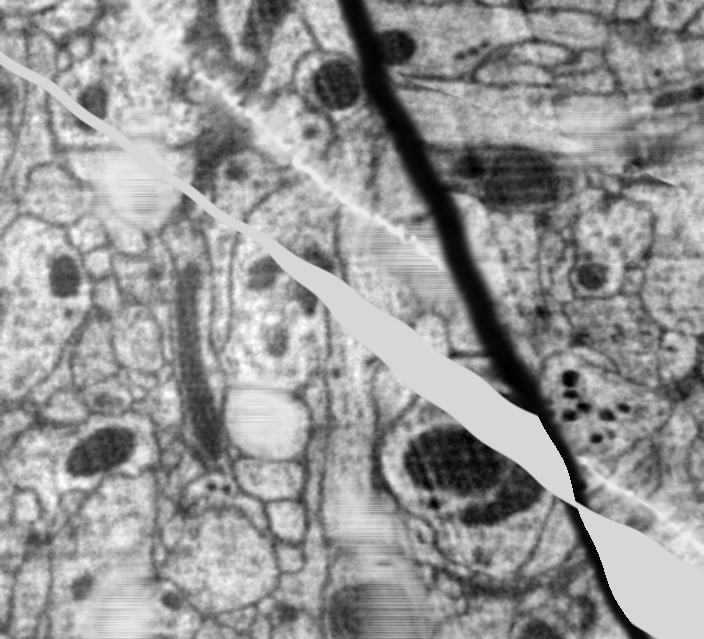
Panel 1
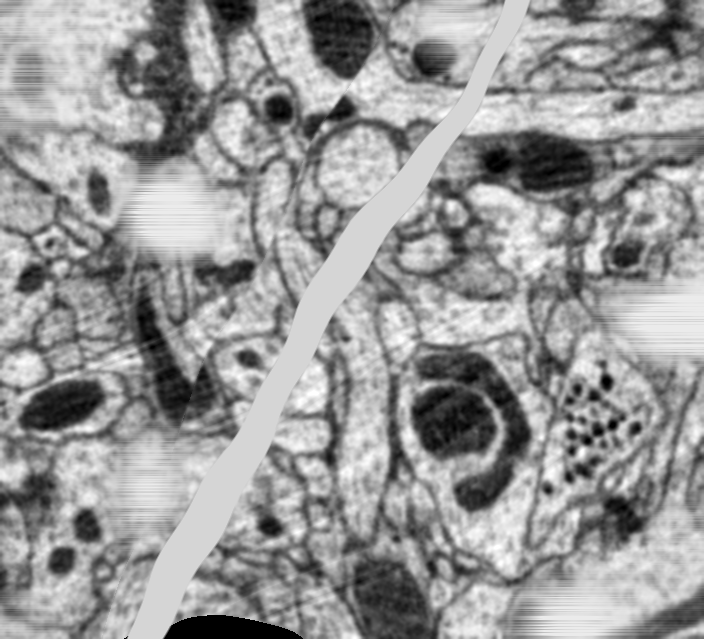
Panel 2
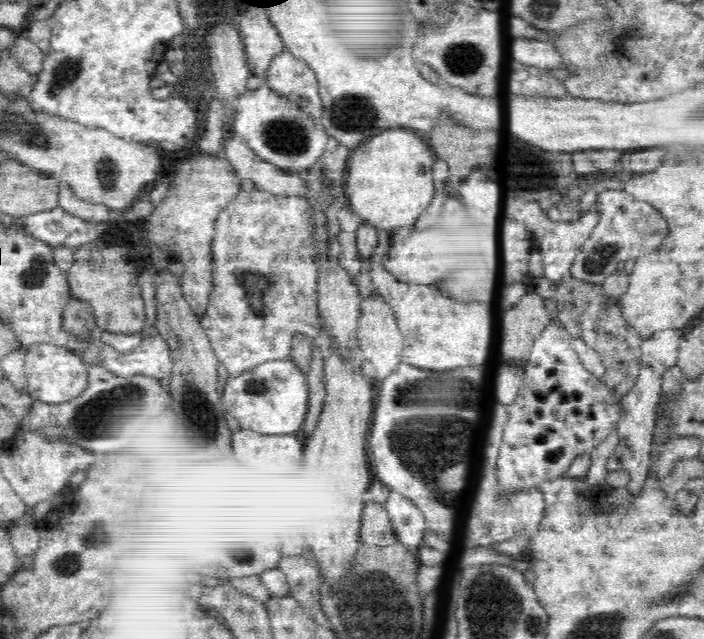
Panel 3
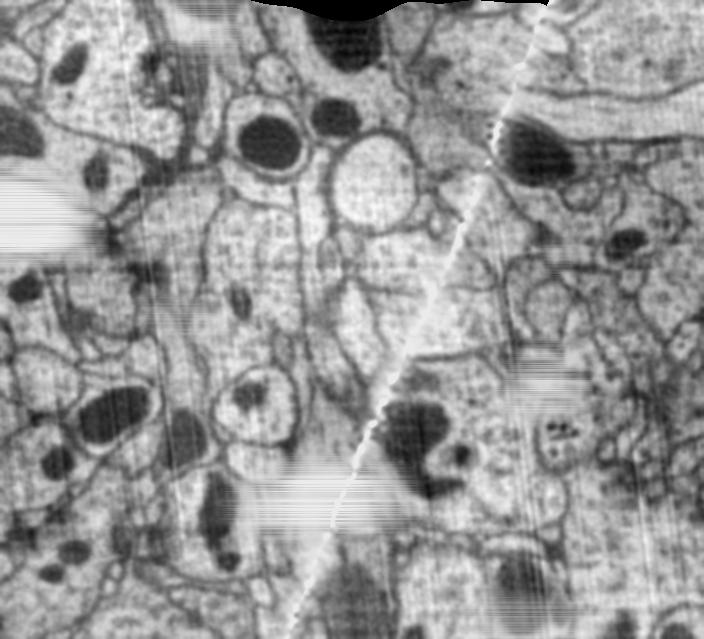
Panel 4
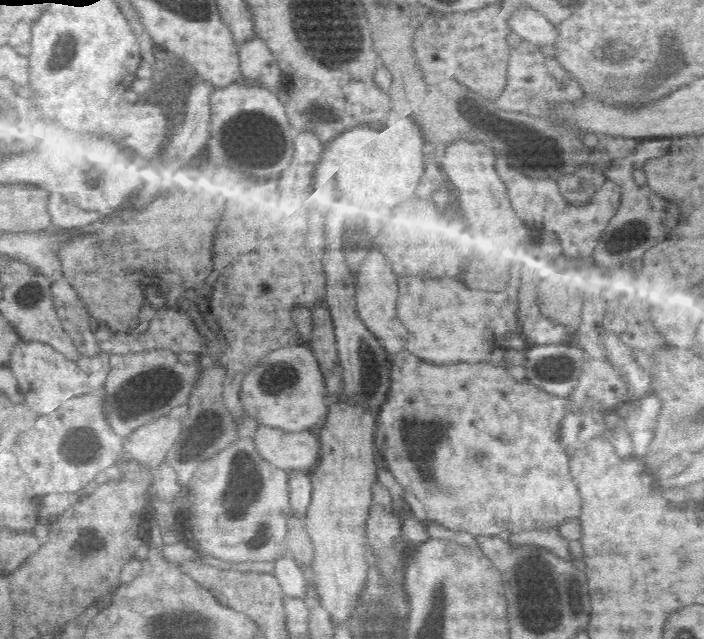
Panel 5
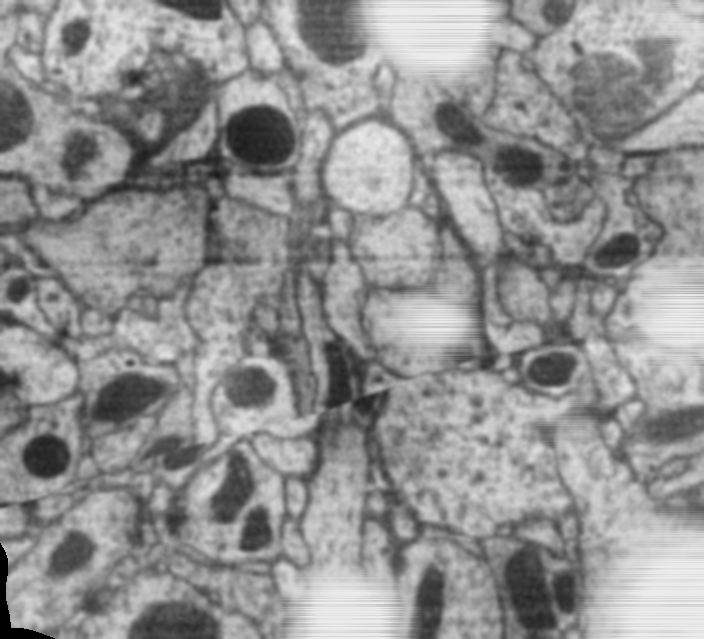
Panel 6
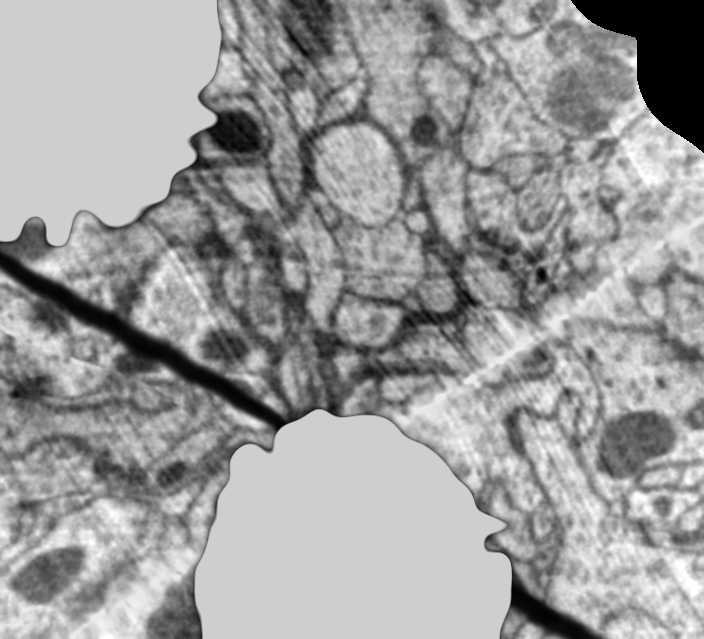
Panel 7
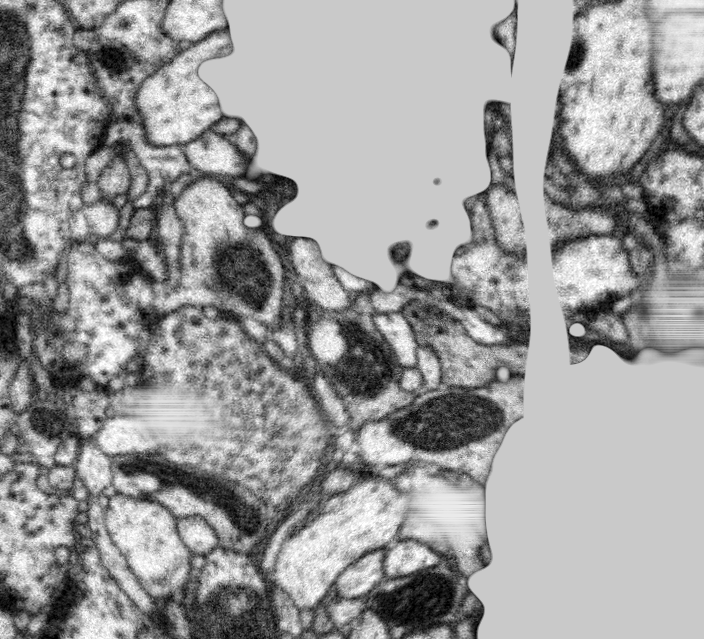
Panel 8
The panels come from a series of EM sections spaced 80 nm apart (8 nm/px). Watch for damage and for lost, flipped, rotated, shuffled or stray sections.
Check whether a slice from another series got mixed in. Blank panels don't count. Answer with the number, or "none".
8

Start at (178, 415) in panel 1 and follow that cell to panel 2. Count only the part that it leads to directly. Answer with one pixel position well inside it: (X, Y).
(125, 359)

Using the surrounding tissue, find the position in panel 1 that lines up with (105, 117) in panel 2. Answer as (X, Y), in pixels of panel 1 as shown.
(165, 122)

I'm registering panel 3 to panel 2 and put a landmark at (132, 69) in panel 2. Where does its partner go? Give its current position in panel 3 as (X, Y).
(158, 76)

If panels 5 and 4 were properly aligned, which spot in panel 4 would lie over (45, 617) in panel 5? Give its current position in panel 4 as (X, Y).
(21, 634)

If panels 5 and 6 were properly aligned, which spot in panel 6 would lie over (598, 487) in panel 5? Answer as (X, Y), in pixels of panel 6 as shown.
(591, 491)

